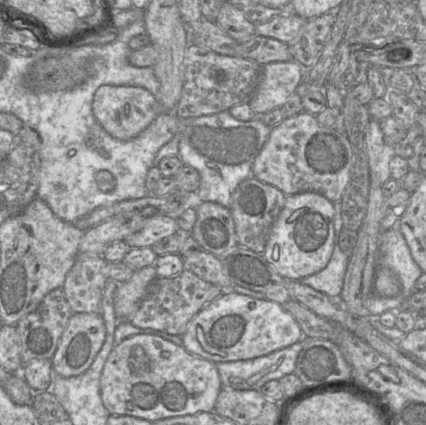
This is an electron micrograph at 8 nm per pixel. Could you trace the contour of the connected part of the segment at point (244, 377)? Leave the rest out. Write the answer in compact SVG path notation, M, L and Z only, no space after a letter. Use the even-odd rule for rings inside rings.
M304 339L265 356L217 363L222 385L237 390L260 390L267 382L294 373L303 345Z

